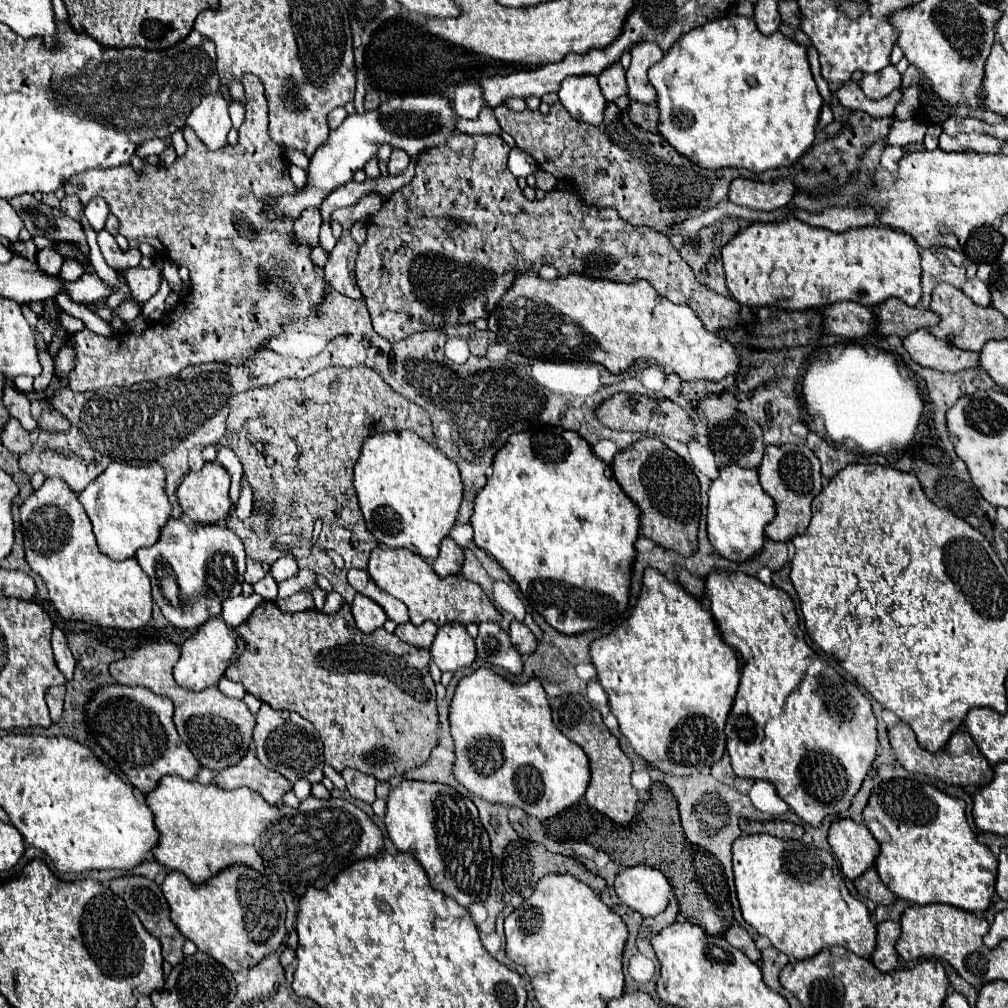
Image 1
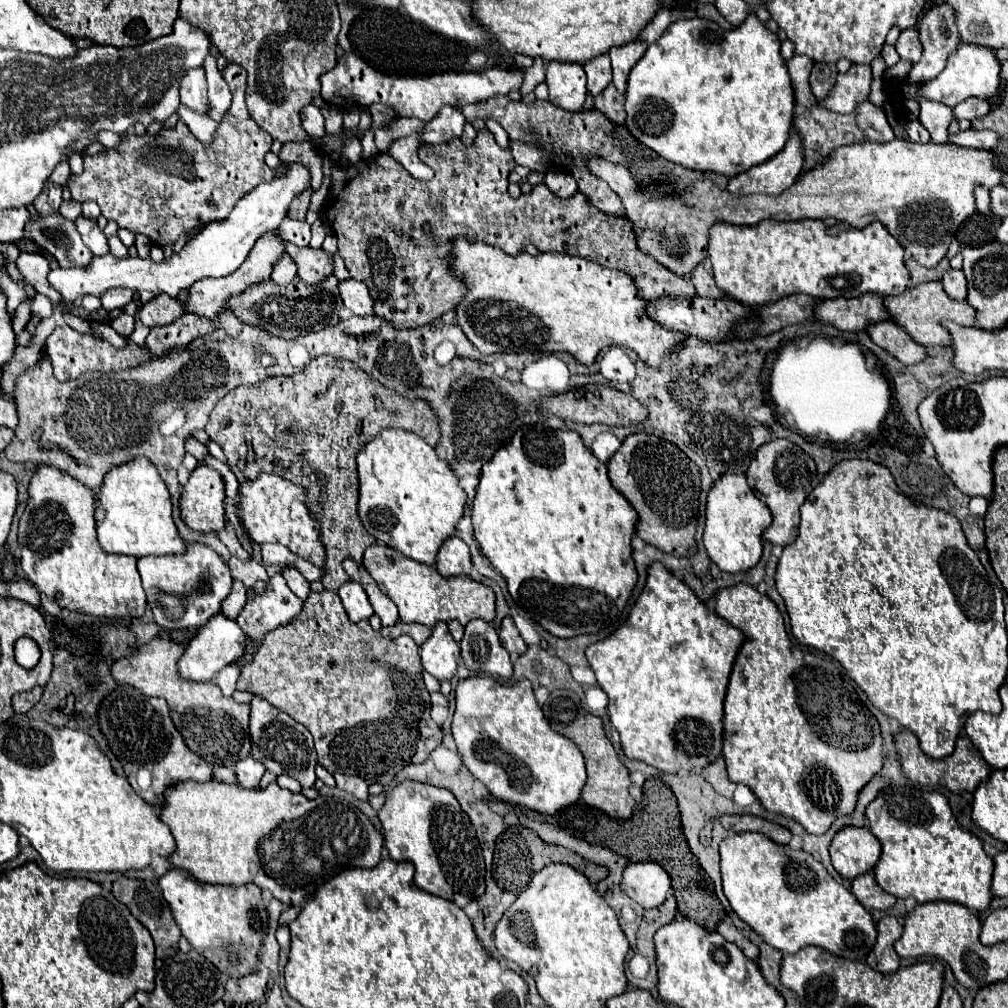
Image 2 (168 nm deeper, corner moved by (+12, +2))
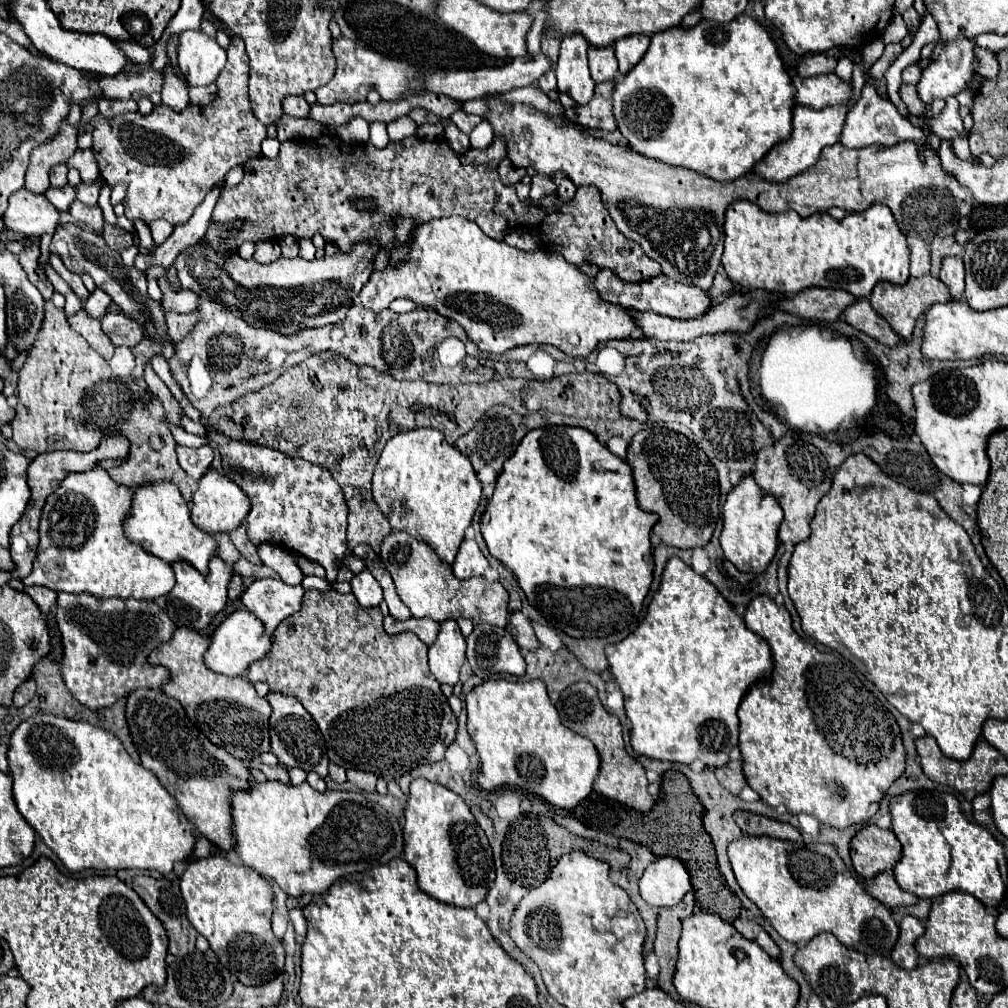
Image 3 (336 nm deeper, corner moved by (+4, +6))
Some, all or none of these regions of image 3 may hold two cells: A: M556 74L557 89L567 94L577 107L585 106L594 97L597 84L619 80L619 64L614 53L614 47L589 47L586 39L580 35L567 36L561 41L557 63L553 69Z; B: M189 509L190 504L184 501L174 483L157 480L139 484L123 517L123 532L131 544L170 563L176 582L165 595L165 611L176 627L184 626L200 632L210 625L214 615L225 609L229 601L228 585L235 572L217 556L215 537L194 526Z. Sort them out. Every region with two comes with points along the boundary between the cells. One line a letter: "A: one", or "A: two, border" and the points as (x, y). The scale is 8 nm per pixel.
A: two, border (589, 47), (586, 53), (588, 69), (591, 78), (597, 83)
B: two, border (216, 555), (208, 561), (206, 572), (200, 571), (184, 560), (170, 563)

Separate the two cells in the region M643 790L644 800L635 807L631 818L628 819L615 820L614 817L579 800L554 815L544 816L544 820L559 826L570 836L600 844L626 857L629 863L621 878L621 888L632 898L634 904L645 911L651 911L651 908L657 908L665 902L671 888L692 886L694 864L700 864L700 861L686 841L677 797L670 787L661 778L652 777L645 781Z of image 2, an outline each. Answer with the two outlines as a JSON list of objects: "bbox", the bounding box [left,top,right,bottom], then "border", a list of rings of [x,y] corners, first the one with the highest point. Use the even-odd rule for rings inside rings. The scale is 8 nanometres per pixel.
[{"bbox":[544,778,700,889],"border":[[[649,778],[645,781],[643,790],[644,800],[635,807],[628,819],[615,820],[614,817],[579,800],[554,815],[544,816],[544,820],[559,826],[579,840],[609,848],[610,851],[626,857],[629,863],[657,862],[670,875],[672,889],[690,888],[694,880],[694,864],[700,864],[700,861],[692,853],[684,836],[677,797],[661,778]]]},{"bbox":[621,862,672,911],"border":[[[657,862],[628,863],[625,867],[621,888],[634,904],[651,911],[665,902],[672,888],[672,881],[665,868]]]}]

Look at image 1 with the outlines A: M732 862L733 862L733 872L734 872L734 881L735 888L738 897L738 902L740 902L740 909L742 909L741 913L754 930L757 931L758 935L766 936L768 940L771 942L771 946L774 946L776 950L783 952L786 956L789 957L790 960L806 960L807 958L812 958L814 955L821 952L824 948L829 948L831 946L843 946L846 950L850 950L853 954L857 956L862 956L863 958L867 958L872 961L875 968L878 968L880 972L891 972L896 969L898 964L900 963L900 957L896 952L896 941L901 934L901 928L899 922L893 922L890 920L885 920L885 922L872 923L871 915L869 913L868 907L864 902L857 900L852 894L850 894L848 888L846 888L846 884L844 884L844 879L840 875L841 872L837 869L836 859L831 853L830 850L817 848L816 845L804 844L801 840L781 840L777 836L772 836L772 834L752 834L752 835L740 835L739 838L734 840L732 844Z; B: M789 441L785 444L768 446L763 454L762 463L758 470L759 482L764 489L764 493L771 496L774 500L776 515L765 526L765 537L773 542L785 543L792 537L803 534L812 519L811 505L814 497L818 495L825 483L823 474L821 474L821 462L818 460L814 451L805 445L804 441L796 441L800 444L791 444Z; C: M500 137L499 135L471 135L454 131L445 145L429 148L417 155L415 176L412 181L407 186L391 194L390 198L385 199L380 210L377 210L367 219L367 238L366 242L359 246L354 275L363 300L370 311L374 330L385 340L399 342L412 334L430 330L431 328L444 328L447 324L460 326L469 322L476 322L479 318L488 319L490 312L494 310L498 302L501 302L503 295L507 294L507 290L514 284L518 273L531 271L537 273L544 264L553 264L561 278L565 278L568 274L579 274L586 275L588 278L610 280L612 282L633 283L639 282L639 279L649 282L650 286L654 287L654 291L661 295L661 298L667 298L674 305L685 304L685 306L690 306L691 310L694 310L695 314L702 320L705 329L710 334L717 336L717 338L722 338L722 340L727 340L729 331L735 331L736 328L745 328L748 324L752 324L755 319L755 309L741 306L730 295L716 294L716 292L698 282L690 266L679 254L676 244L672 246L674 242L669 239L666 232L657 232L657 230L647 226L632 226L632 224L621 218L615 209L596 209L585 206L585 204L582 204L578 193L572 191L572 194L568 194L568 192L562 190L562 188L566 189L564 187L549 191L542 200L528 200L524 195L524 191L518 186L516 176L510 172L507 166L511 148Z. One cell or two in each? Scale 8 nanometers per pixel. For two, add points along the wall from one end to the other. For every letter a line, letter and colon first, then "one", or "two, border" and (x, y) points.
A: two, border (876, 924), (875, 945), (869, 959)
B: one
C: one

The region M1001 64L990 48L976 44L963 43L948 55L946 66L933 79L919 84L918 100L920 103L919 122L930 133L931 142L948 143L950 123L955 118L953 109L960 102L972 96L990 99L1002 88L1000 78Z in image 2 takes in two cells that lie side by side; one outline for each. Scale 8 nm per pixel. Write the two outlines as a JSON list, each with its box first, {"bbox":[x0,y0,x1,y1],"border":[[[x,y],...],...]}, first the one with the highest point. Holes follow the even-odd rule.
[{"bbox":[918,43,1002,108],"border":[[[963,43],[948,55],[946,66],[933,79],[919,84],[918,96],[953,108],[972,96],[990,99],[1002,88],[1000,78],[1001,64],[990,48],[976,44]]]},{"bbox":[918,96,955,144],"border":[[[918,96],[920,103],[919,122],[930,133],[931,142],[936,144],[948,143],[950,123],[955,118],[953,108],[944,104],[926,100]]]}]

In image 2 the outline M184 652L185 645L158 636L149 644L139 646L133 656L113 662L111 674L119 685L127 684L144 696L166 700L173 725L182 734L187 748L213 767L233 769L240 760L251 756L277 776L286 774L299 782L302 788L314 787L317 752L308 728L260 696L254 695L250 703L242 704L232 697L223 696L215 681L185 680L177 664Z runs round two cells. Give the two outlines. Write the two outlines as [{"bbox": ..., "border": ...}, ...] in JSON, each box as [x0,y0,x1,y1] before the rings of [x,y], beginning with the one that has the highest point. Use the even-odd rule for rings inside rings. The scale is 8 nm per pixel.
[{"bbox":[111,636,251,769],"border":[[[158,636],[149,644],[139,646],[133,656],[113,662],[111,674],[119,685],[127,684],[144,696],[166,700],[173,725],[182,734],[187,748],[213,764],[213,767],[227,766],[233,769],[240,760],[251,756],[250,703],[242,704],[232,697],[223,696],[215,681],[185,680],[177,664],[184,652],[185,645]]]},{"bbox":[250,695,317,788],"border":[[[254,695],[250,707],[251,757],[262,762],[267,771],[277,776],[281,774],[291,776],[302,785],[302,788],[314,787],[317,779],[315,773],[317,752],[308,728],[260,696]]]}]

